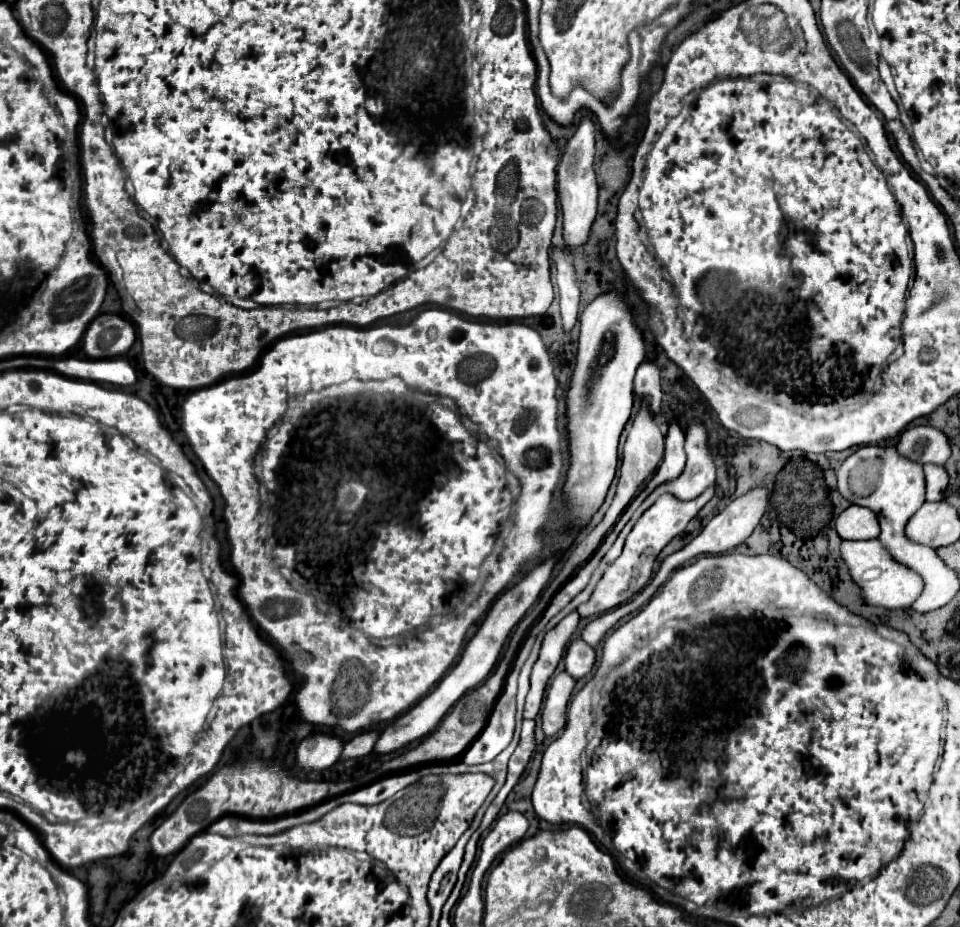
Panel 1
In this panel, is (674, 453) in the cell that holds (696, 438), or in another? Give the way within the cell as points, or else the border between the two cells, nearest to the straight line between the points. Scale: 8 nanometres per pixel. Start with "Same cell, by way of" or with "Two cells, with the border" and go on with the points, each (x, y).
Two cells, with the border (658, 488), (662, 484), (677, 480), (677, 477), (680, 477), (684, 471), (687, 462), (685, 432)

